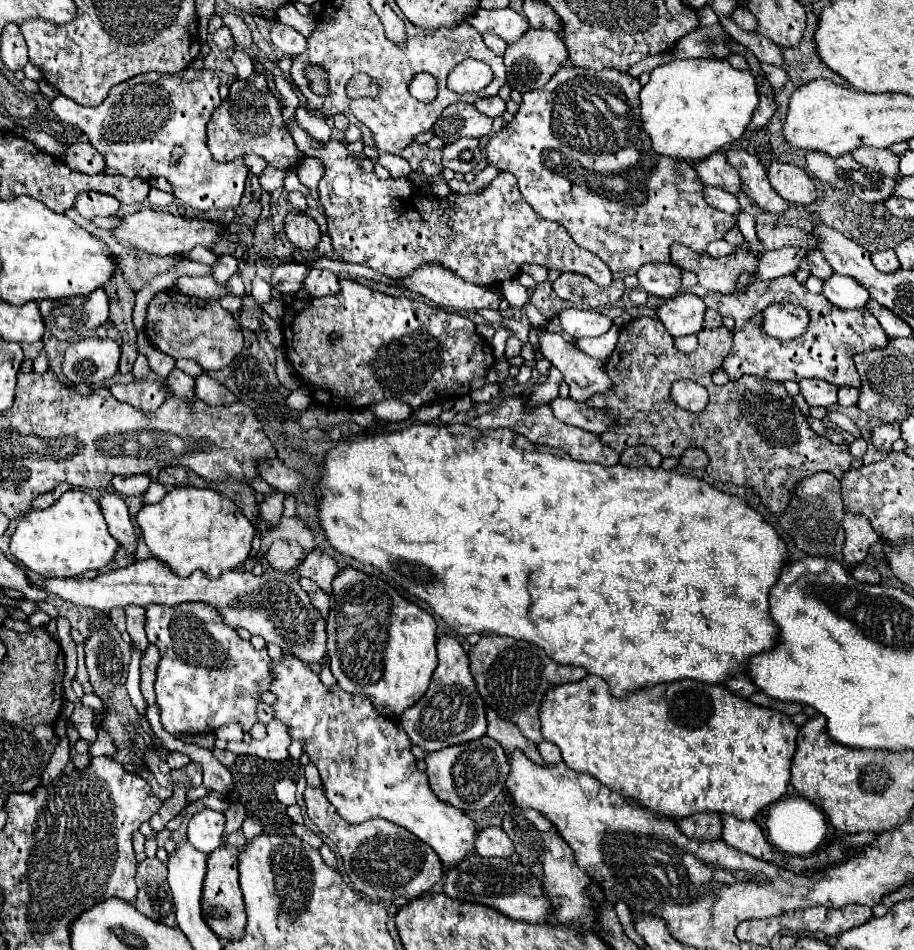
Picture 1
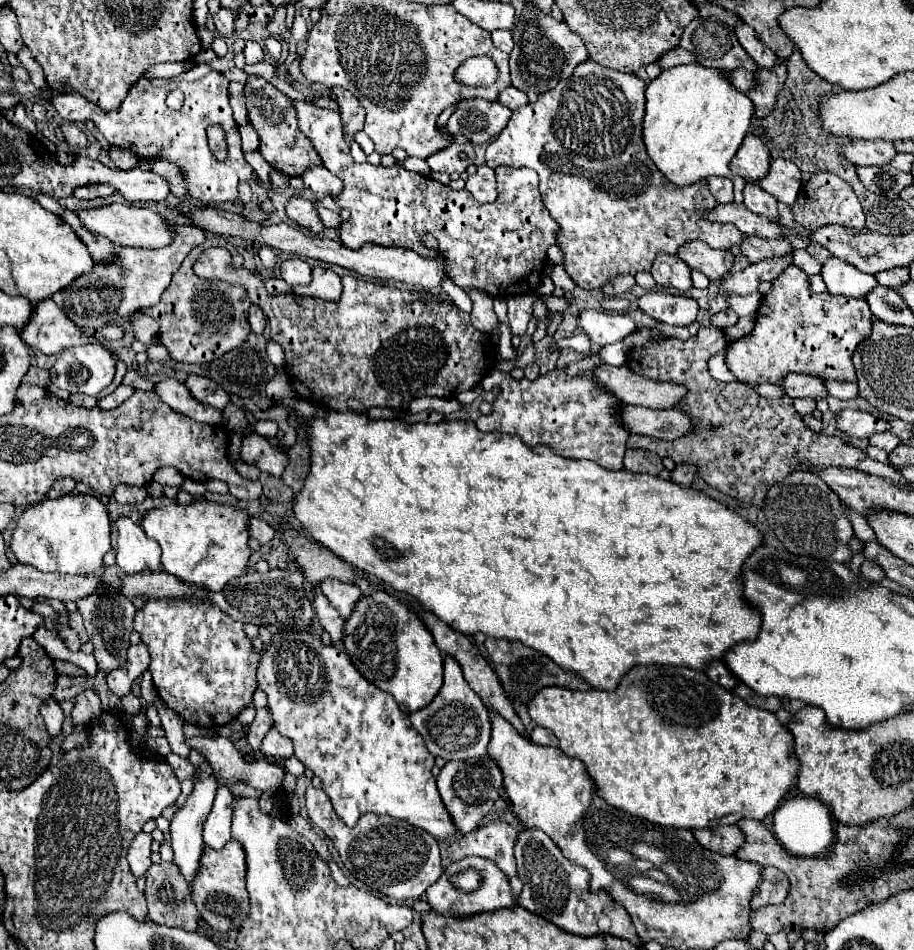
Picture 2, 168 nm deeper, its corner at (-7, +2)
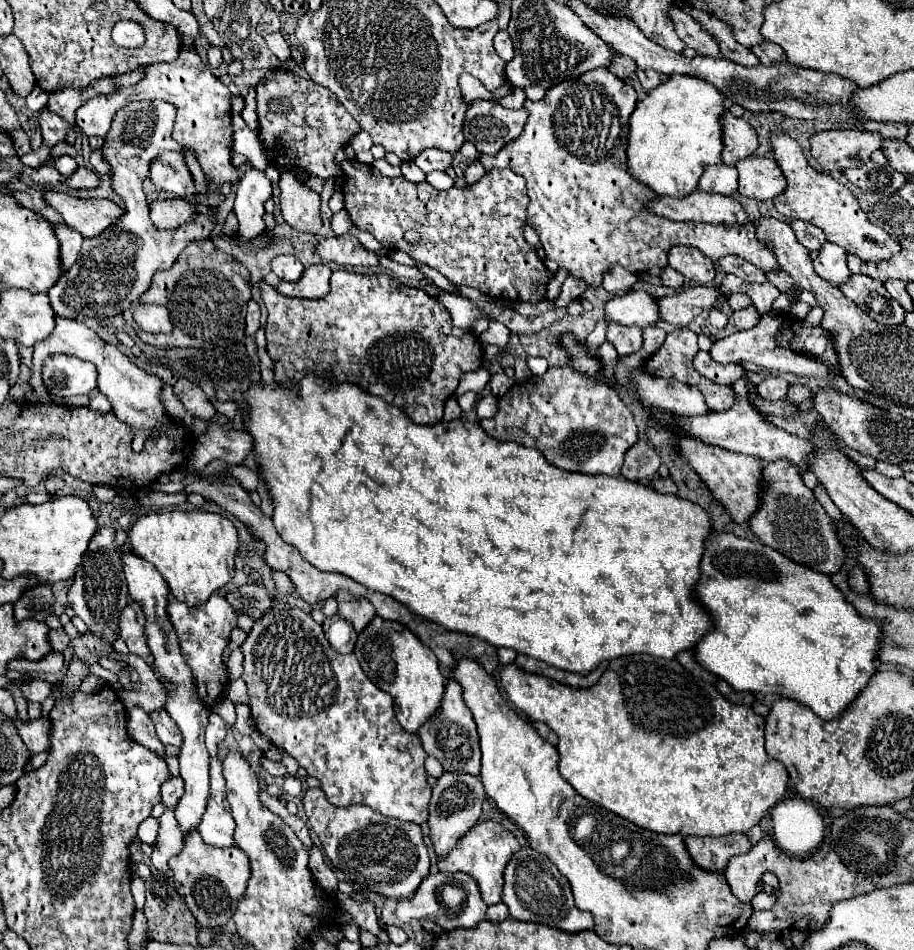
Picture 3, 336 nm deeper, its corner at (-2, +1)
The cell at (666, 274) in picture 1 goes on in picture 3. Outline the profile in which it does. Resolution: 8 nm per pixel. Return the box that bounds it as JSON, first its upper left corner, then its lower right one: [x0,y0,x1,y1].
[660,267,684,289]

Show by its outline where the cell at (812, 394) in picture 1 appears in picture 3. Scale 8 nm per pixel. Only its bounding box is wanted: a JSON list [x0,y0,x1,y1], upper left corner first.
[758,377,788,401]

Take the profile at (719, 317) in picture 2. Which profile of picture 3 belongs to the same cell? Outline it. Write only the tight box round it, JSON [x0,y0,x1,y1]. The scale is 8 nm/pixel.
[732,305,760,331]

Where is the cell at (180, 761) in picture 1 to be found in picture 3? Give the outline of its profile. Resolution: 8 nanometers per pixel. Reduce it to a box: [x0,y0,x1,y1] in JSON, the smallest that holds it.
[162,777,184,809]

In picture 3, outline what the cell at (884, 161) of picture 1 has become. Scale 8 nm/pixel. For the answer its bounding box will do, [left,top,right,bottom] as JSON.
[810,129,882,171]

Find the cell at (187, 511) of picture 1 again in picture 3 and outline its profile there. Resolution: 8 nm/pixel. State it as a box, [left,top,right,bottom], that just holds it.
[128,511,238,605]

